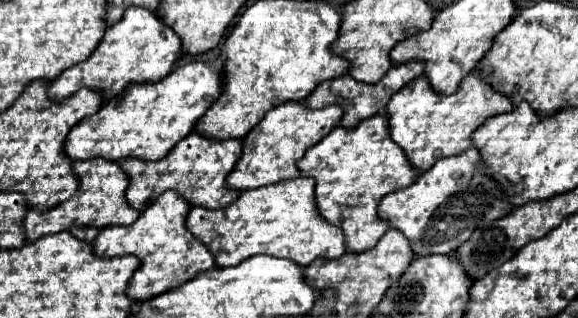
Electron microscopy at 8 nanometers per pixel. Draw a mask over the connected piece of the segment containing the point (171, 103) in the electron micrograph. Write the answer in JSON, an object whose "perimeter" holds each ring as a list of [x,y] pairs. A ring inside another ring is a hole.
{"perimeter":[[[189,62],[185,66],[179,66],[175,72],[171,72],[159,82],[129,86],[121,96],[101,106],[99,112],[95,112],[89,118],[83,118],[77,126],[73,126],[73,130],[67,136],[65,154],[73,162],[89,160],[89,158],[105,158],[109,162],[117,162],[121,158],[141,158],[145,162],[161,160],[169,154],[169,150],[177,142],[181,142],[187,134],[193,132],[197,120],[219,98],[219,94],[221,94],[221,76],[213,68],[205,66],[203,62]]]}

